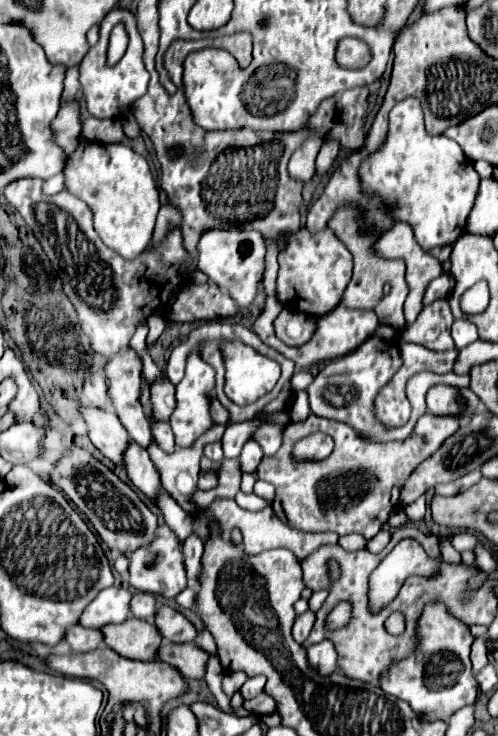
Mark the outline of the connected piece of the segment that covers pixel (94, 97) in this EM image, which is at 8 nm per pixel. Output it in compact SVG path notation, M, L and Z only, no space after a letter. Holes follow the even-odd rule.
M114 7L100 23L98 45L94 45L86 53L86 57L80 61L80 85L82 85L82 93L84 93L84 99L86 99L88 113L96 119L116 119L124 109L130 109L132 103L146 93L146 81L148 81L148 77L146 77L144 63L142 63L142 40L140 33L138 33L138 27L136 27L136 15L130 9ZM118 21L126 23L126 31L130 35L130 45L128 45L128 51L126 51L124 59L120 59L114 67L108 67L106 65L108 37L110 37L112 27Z

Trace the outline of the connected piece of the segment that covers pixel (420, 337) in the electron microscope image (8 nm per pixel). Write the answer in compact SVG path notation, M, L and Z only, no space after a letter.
M438 299L430 305L426 305L416 319L416 323L408 325L400 333L400 341L416 341L428 349L434 351L446 351L454 349L454 341L450 337L450 325L452 325L452 313L446 305L446 299Z

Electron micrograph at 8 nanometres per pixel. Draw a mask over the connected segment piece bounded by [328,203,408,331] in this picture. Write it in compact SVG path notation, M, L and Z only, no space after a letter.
M358 203L340 205L328 221L328 227L344 241L348 251L354 255L354 275L344 291L344 305L356 309L372 309L376 311L380 325L392 327L394 331L402 331L406 327L402 305L408 295L408 287L404 281L404 261L402 259L384 259L376 255L374 243L380 239L380 231L374 229L366 221L366 211Z

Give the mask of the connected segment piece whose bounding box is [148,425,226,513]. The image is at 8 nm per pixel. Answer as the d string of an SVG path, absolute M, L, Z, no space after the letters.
M214 425L206 437L200 437L196 445L190 449L176 449L172 455L160 451L160 447L152 441L152 447L148 447L148 455L152 463L156 463L156 469L160 471L160 481L162 487L178 501L178 505L194 513L194 507L188 503L190 493L196 489L196 479L200 473L200 457L202 457L202 447L212 441L220 441L226 426Z

